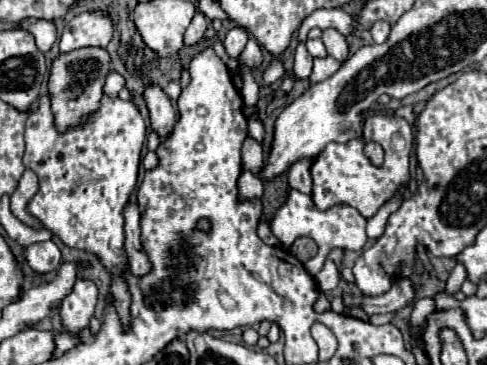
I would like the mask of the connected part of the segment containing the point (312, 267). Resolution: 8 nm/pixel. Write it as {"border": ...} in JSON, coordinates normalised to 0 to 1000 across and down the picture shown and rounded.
{"border":[[[593,521],[589,532],[589,548],[581,564],[569,570],[569,581],[561,586],[552,619],[556,619],[556,636],[573,652],[573,663],[581,668],[585,685],[598,679],[598,668],[606,663],[606,652],[614,647],[634,647],[643,652],[651,668],[655,668],[655,690],[651,701],[626,723],[626,740],[647,756],[651,745],[659,745],[663,734],[663,712],[671,707],[671,696],[684,685],[684,679],[704,679],[704,685],[745,685],[749,663],[754,663],[754,641],[749,641],[749,597],[721,564],[684,564],[667,581],[655,581],[647,570],[647,559],[639,553],[639,537],[630,532],[618,532],[610,521]]]}

